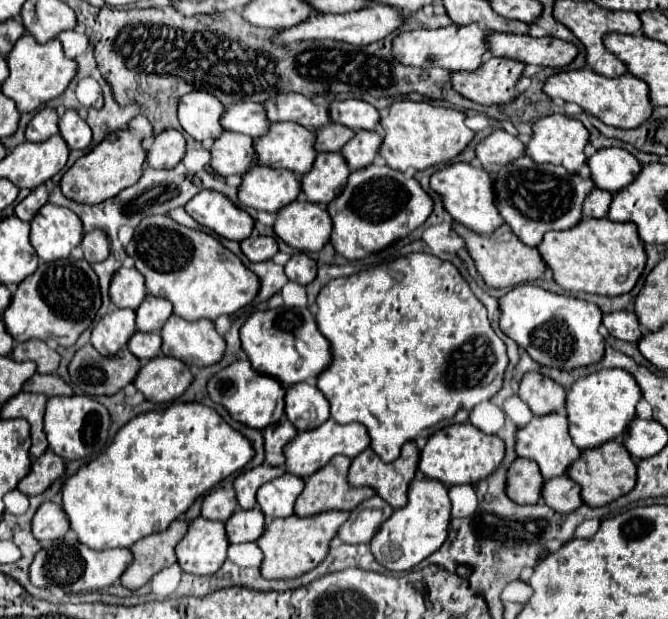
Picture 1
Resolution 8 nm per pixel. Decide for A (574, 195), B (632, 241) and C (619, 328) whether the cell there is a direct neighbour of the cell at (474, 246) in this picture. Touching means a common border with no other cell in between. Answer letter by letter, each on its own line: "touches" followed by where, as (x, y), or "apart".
A: touches (518, 237)
B: touches (542, 259)
C: apart

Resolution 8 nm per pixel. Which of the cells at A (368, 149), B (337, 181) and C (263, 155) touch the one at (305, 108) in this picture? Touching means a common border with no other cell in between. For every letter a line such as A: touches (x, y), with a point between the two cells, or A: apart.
A: apart
B: apart
C: touches (294, 122)

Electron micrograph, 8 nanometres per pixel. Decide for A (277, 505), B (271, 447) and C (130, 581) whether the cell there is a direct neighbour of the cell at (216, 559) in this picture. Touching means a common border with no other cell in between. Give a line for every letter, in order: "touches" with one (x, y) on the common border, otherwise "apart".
A: apart
B: apart
C: touches (179, 541)

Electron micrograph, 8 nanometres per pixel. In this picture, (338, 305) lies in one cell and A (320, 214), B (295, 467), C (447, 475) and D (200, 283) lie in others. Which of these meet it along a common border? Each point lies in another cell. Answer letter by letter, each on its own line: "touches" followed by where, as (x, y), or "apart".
A: apart
B: touches (354, 422)
C: touches (446, 425)
D: apart

